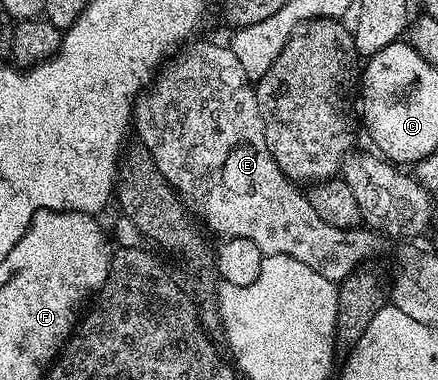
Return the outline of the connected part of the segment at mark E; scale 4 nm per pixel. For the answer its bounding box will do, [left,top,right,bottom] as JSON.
[132,43,383,282]

